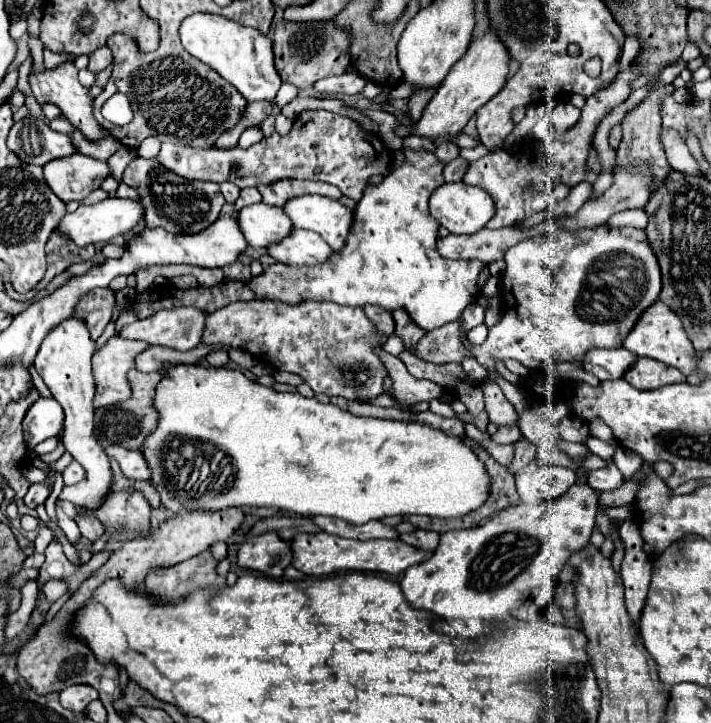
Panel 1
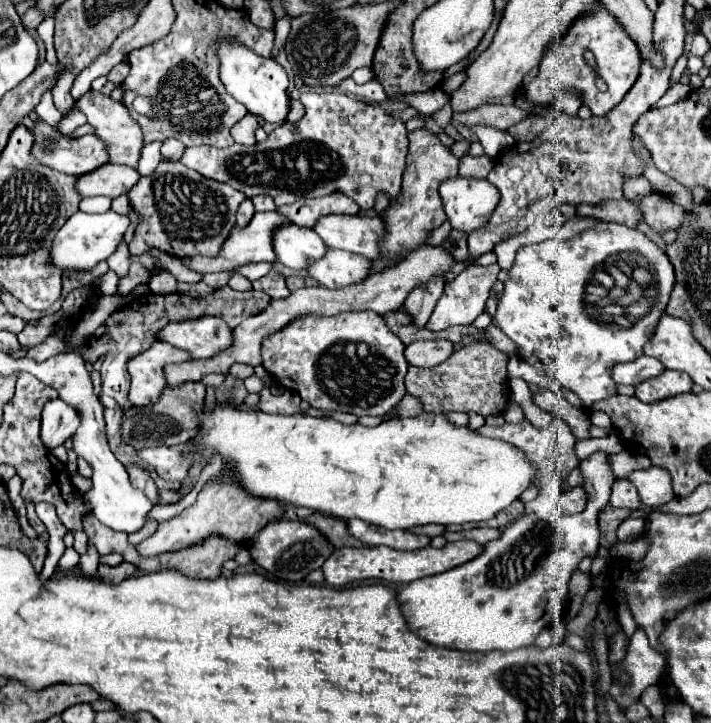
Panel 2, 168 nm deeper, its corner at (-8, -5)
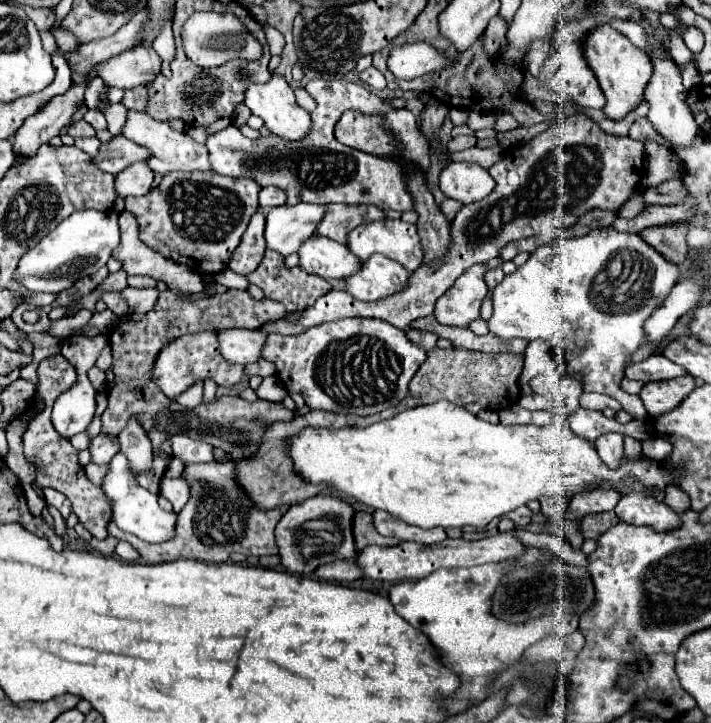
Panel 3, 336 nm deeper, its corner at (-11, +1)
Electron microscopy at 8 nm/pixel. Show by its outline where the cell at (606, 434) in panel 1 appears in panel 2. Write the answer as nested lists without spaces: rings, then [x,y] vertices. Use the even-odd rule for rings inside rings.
[[[590,410],[590,420],[592,420],[594,426],[600,426],[604,430],[610,430],[610,426],[612,426],[610,416],[606,412],[602,412],[602,410]]]

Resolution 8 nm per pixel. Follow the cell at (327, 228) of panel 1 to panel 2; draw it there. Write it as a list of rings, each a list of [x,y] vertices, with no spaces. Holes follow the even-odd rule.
[[[330,214],[316,222],[314,232],[328,248],[360,254],[368,260],[380,258],[380,240],[386,236],[386,226],[380,216],[340,216]]]

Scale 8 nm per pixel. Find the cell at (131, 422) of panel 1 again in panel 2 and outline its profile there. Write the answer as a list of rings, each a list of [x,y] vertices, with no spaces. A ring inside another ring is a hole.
[[[194,382],[194,384],[182,384],[178,388],[164,390],[154,406],[146,406],[142,410],[130,408],[128,412],[124,412],[124,424],[122,424],[124,442],[132,444],[138,450],[150,446],[162,446],[162,444],[172,446],[172,444],[190,442],[198,430],[198,412],[202,410],[204,398],[206,398],[204,384]]]

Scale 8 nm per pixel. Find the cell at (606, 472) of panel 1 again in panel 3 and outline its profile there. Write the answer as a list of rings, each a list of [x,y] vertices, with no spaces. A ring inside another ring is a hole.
[[[629,492],[621,496],[615,514],[633,526],[653,526],[655,530],[671,530],[679,526],[679,516],[667,504],[647,496],[645,492]]]

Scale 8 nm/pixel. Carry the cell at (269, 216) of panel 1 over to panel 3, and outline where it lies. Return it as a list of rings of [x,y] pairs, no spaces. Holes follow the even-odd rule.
[[[319,234],[307,238],[297,254],[301,270],[323,278],[347,278],[359,266],[359,258],[347,246]]]

